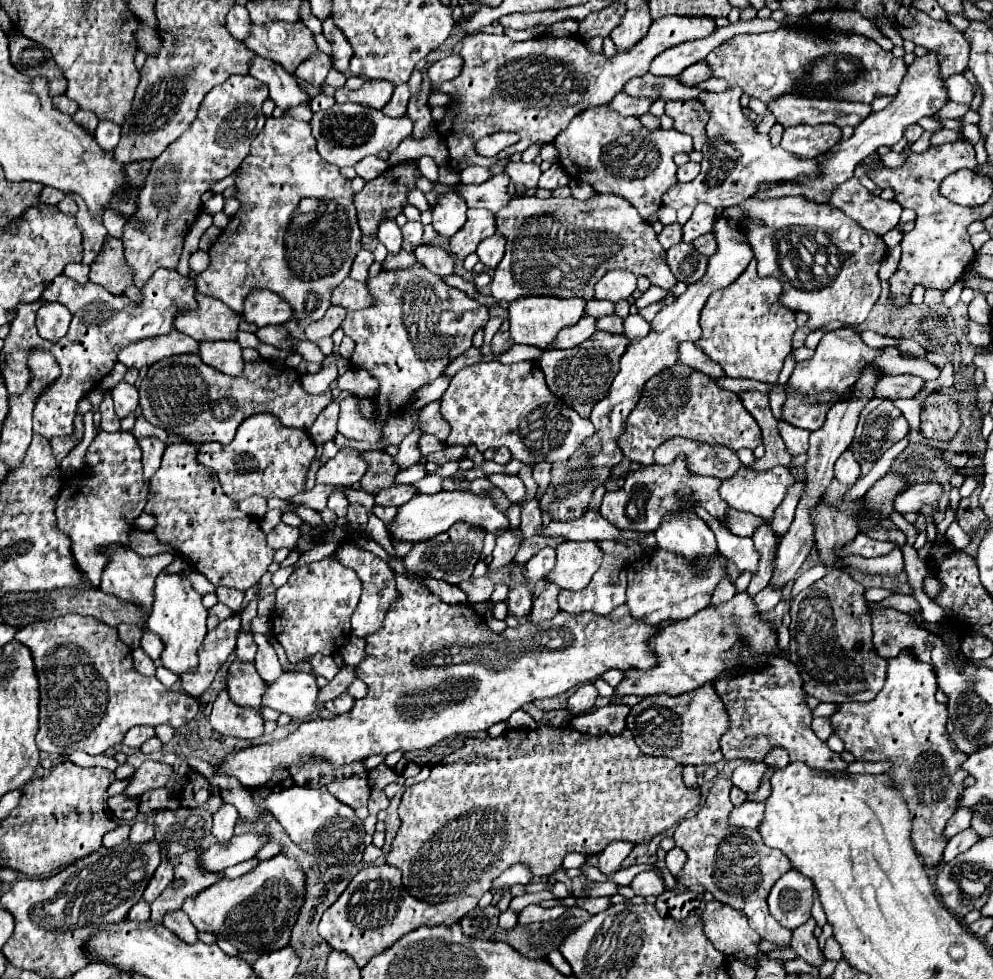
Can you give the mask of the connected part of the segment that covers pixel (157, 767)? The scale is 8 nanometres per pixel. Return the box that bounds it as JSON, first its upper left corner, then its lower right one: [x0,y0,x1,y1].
[124,759,174,797]

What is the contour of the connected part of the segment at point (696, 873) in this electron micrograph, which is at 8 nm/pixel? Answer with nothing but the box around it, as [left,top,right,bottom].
[674,779,792,949]

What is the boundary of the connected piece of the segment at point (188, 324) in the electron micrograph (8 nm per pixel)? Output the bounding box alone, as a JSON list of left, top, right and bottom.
[174,293,240,341]

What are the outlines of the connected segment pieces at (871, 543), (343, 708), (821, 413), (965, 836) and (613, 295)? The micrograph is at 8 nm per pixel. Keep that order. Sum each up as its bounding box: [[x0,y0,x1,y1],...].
[[846,533,896,557],[324,693,354,715],[782,393,828,431],[942,829,976,863],[594,271,636,303]]

